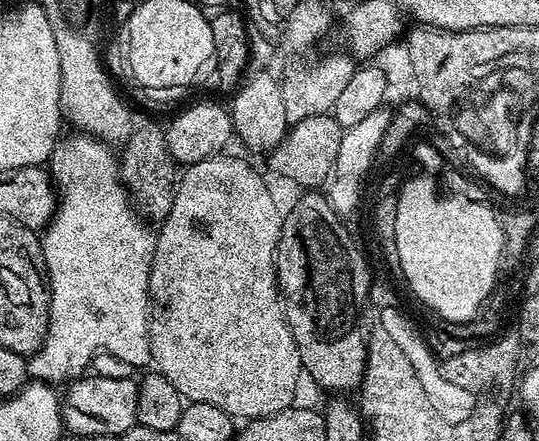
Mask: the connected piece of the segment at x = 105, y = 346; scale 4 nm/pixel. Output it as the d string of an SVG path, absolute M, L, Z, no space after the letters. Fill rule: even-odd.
M74 134L67 140L61 139L50 157L50 175L58 189L58 207L52 221L48 227L43 229L42 243L44 245L44 266L46 273L46 283L49 290L48 297L48 329L46 338L42 346L33 356L27 357L28 375L32 380L40 380L43 384L53 386L64 386L77 379L81 374L89 371L88 363L95 358L96 352L109 352L112 356L117 356L124 364L129 364L132 368L147 369L152 364L152 351L148 341L148 320L146 319L146 282L150 278L152 269L152 259L156 249L156 232L148 229L139 211L134 207L132 197L128 194L128 189L120 180L120 161L117 153L107 143L95 136L87 134Z

